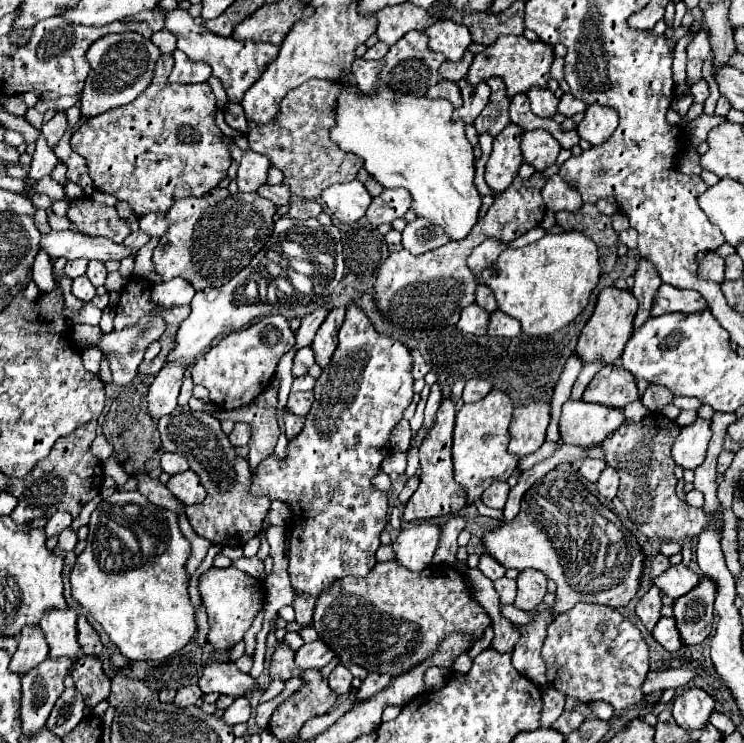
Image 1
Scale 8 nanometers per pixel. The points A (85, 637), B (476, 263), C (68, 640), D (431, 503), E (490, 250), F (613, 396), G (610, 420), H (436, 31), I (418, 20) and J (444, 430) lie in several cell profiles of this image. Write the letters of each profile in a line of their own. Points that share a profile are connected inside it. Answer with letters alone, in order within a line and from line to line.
A
B E
C
D J
F
G
H
I

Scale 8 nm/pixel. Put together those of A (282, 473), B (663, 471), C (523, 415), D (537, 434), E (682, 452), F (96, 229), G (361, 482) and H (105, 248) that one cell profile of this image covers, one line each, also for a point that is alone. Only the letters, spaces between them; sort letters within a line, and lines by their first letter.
A G
B
C D
E
F
H

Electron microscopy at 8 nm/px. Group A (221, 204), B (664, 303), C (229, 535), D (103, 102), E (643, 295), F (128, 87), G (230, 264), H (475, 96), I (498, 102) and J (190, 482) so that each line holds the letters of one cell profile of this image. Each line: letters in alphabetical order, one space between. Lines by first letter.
A G
B
C
D F
E
H
I
J

